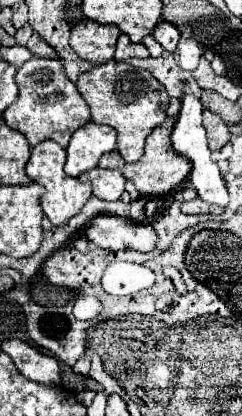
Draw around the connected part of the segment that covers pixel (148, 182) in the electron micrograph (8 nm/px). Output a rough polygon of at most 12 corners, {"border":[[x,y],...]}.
{"border":[[175,117],[147,139],[145,155],[125,163],[117,151],[99,167],[119,169],[141,195],[163,197],[189,175],[171,147]]}

